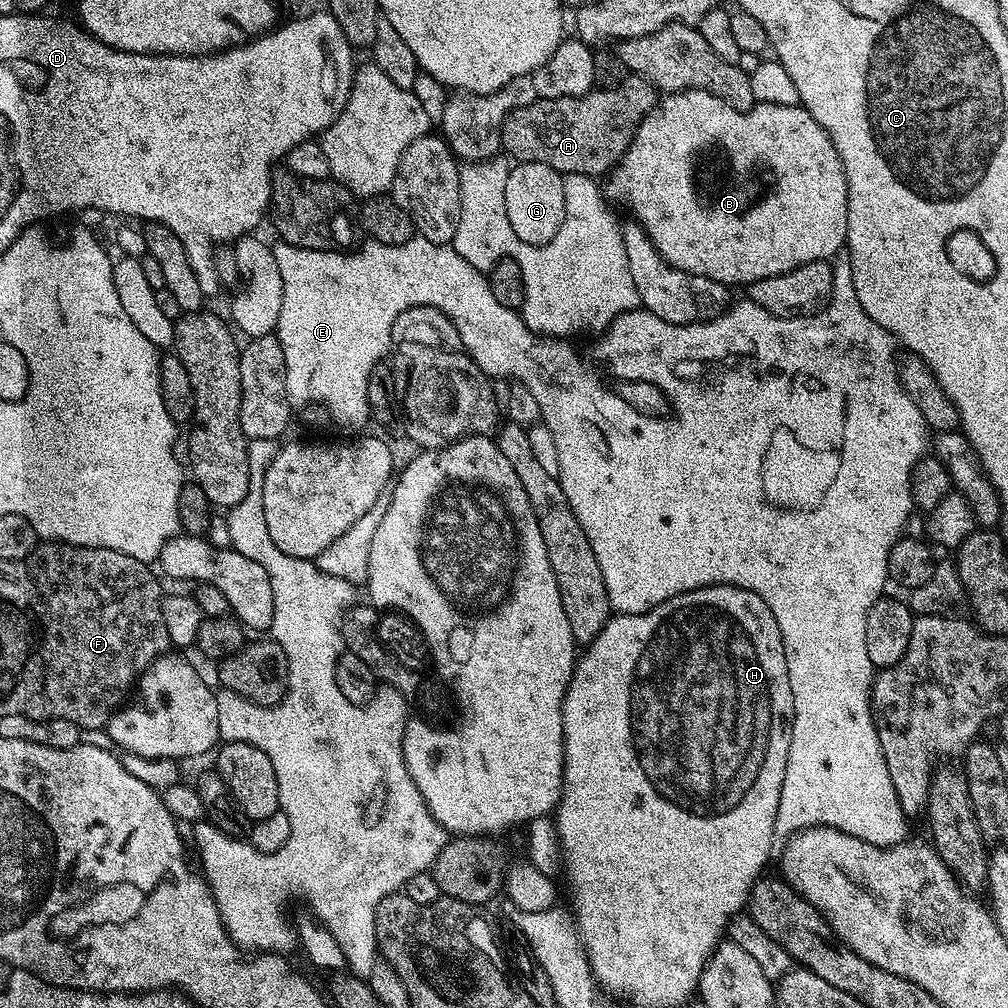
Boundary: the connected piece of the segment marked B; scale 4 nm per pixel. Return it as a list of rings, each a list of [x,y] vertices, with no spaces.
[[[677,92],[665,95],[640,121],[628,148],[618,160],[615,172],[616,184],[636,215],[635,223],[652,240],[652,245],[659,250],[661,256],[673,268],[680,268],[693,276],[717,280],[725,286],[747,286],[756,280],[789,272],[815,260],[828,260],[845,247],[848,238],[848,183],[844,177],[844,167],[826,130],[802,106],[757,103],[749,112],[739,112],[709,92]]]

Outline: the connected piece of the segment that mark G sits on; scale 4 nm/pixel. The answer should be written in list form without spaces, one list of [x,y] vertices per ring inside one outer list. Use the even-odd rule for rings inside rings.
[[[515,163],[508,172],[505,199],[512,235],[530,245],[542,246],[554,238],[565,218],[564,176],[545,163]]]

